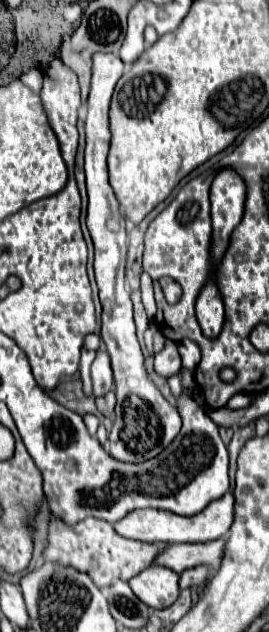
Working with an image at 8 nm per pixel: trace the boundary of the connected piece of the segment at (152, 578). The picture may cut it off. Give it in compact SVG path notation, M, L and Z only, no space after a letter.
M161 565L143 569L129 581L133 593L153 609L165 609L179 597L179 575Z

